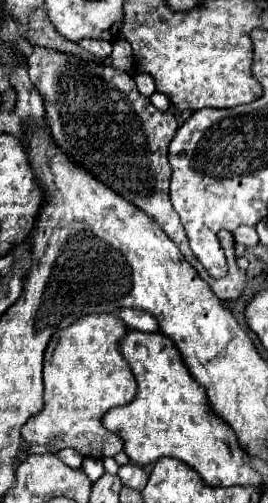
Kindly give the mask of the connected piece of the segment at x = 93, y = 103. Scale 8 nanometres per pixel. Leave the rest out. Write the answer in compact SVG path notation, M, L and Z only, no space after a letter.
M33 50L29 56L29 78L43 98L51 136L55 144L59 144L61 152L77 168L87 170L99 182L107 184L113 192L151 216L165 230L165 234L179 244L185 260L197 270L197 274L213 288L219 298L237 300L247 286L247 270L241 270L235 262L233 236L227 230L219 230L219 242L225 250L229 274L221 280L215 280L205 272L189 248L185 228L169 200L171 168L167 162L167 146L179 126L173 110L159 112L151 100L137 90L129 72L113 66L103 66L97 60L83 60L81 56L61 54L55 50Z

